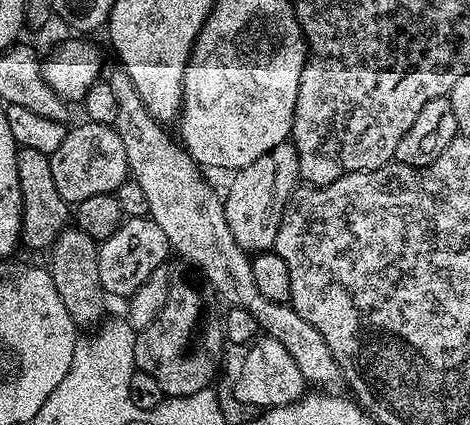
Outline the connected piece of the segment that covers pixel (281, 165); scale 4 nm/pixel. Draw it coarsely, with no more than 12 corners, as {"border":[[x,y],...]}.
{"border":[[285,142],[239,169],[223,201],[249,254],[275,249],[301,183]]}

